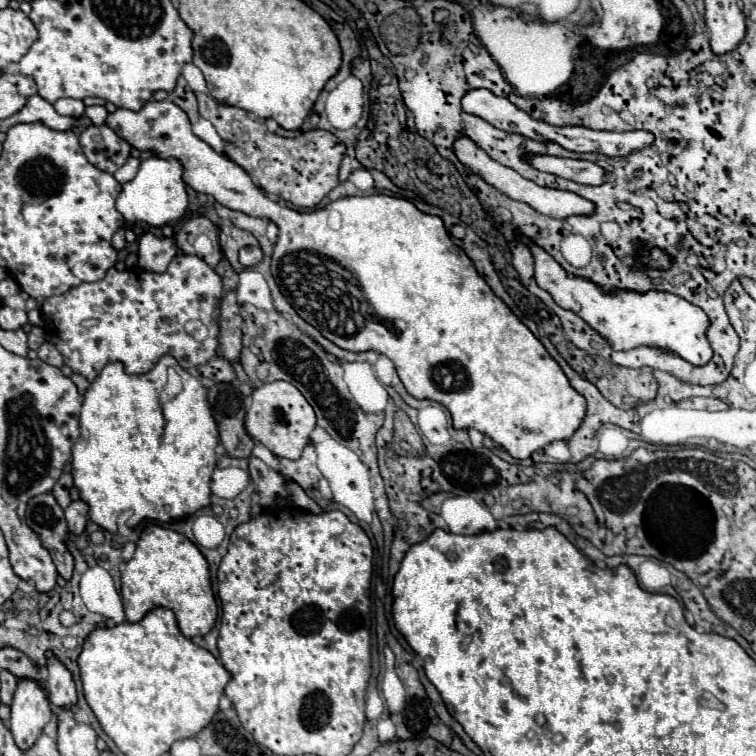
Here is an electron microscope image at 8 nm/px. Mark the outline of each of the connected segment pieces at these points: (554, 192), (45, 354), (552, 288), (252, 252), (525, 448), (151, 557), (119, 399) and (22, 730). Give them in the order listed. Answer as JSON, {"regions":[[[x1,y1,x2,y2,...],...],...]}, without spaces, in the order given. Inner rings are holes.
{"regions":[[[461,135,455,139,453,143,453,153,457,155,457,159,467,167,471,169,475,175,479,175,481,179,485,179,489,185,493,185,495,189,499,189,501,193,505,193,507,197,515,199,515,201,523,201,527,205,531,205,535,211,543,213,543,215,549,215,549,217,555,217,555,219,567,219,571,215,591,215,595,213,595,205,589,201,589,199,583,199,571,191,561,191,561,189,549,189,549,187,541,187,525,177,521,177,517,171,493,161,475,141,471,141,469,137]],[[43,343,37,353,39,353,41,361,45,361,45,363,49,363,53,367,61,367,63,365,63,357,61,357,61,353,57,351,57,347,53,343]],[[515,233,515,237,517,241,525,243,531,249,531,255,535,259,537,285,547,293,551,293,553,301,559,307,573,311,583,321,587,321,611,345,611,349,629,351,645,345,673,353,695,367,703,367,711,361,713,349,707,341,707,329,711,323,701,307,667,291,647,291,647,293,627,289,603,291,597,283,589,279,569,275,545,249,535,245,529,237,519,233]],[[245,247,239,251,239,261,243,267,253,267,263,259,263,253,259,247]],[[165,99,165,101,147,101,147,105,143,105,143,109,139,109,139,111,117,109,115,113,109,113,107,115,105,125,111,127,123,141,127,141,131,147,135,147,139,151,151,151,151,153,155,153,155,157,161,157,161,159,167,159,167,157,179,159,181,165,183,165,183,181,191,189,195,189,199,193,205,193,205,195,213,195,221,205,225,205,229,209,237,209,237,211,243,211,243,213,253,215,253,217,267,217,267,219,271,219,279,227,279,239,277,239,275,251,273,251,271,273,273,273,273,277,275,277,275,281,277,281,283,297,293,305,293,309,297,311,297,315,303,321,307,321,309,325,317,327,325,339,329,339,331,343,335,343,337,347,341,347,345,351,361,353,361,351,369,351,371,349,371,351,377,351,377,353,389,357,395,363,397,375,403,381,407,393,413,395,415,399,429,399,429,401,437,401,437,403,445,405,449,409,451,417,453,417,453,427,455,429,475,427,477,431,481,431,483,435,491,437,495,443,499,443,501,447,505,447,511,457,515,457,515,459,527,459,527,457,531,457,531,453,541,451,551,441,557,441,557,439,567,441,575,433,575,429,581,425,583,413,587,409,587,403,583,401,583,397,579,397,579,393,575,393,575,389,571,389,565,373,555,363,555,359,547,353,547,349,541,345,541,341,491,291,491,287,485,283,485,279,475,271,471,259,453,243,451,235,447,233,447,229,445,229,445,225,443,225,443,221,439,217,427,215,427,213,419,211,411,201,407,201,403,197,393,197,393,195,341,197,341,199,329,203,323,209,311,209,311,211,295,211,295,209,289,209,285,203,273,201,271,197,267,197,251,181,251,177,243,171,243,167,239,167,227,155,217,153,207,143,203,143,199,137,195,137,193,131,191,131,191,123,189,123,189,117,185,115,185,111,181,107,177,107,175,103,171,103,169,99]],[[155,523,141,533,137,551,125,565,121,575,121,597,127,621,137,623,147,611,155,607,167,607,175,613,177,625,185,637,209,633,219,613,216,596,211,589,207,559,185,535]],[[163,355,159,363,143,375,125,373,123,365,109,363,103,367,101,375,85,391,81,415,79,415,81,437,73,445,73,479,75,487,81,491,81,499,89,505,89,519,99,527,115,533,117,519,123,511,131,511,127,527,137,527,143,519,153,519,161,523,171,523,197,513,201,507,209,505,211,497,211,473,215,469,215,447,219,443,219,433,207,391,199,377,187,373,171,355],[173,367,181,379,183,389,173,399,161,403,159,393,167,381,167,369]],[[19,679,13,703,9,729,21,751,27,751,51,721,53,711,45,689,37,681]]]}

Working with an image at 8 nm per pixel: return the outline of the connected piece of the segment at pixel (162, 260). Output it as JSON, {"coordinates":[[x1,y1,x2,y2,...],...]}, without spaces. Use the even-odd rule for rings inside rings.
{"coordinates":[[147,231,139,237,139,265,153,273,163,273,171,259,177,255,175,241,167,237,155,237]]}

